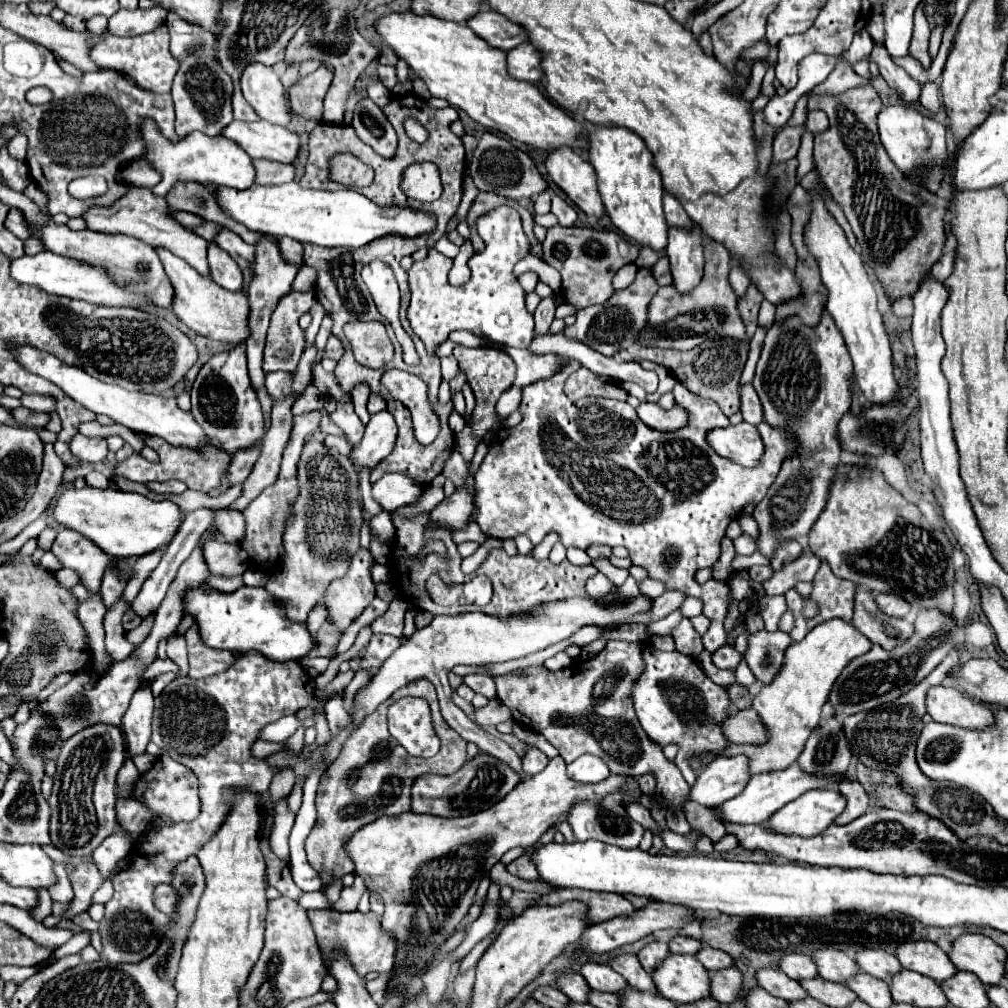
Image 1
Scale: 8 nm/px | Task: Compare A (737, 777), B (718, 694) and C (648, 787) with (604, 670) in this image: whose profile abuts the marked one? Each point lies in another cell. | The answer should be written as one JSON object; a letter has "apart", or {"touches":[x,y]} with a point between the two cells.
{"A":{"touches":[687,794]},"B":{"touches":[633,705]},"C":{"touches":[654,779]}}

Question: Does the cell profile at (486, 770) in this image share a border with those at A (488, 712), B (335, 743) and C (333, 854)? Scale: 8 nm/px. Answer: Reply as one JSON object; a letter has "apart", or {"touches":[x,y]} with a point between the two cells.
{"A":"apart","B":{"touches":[502,761]},"C":{"touches":[431,773]}}

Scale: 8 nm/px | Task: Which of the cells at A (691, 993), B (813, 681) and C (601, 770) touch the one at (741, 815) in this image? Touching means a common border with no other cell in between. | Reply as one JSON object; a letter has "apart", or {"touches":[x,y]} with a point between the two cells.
{"A":"apart","B":{"touches":[772,770]},"C":"apart"}

